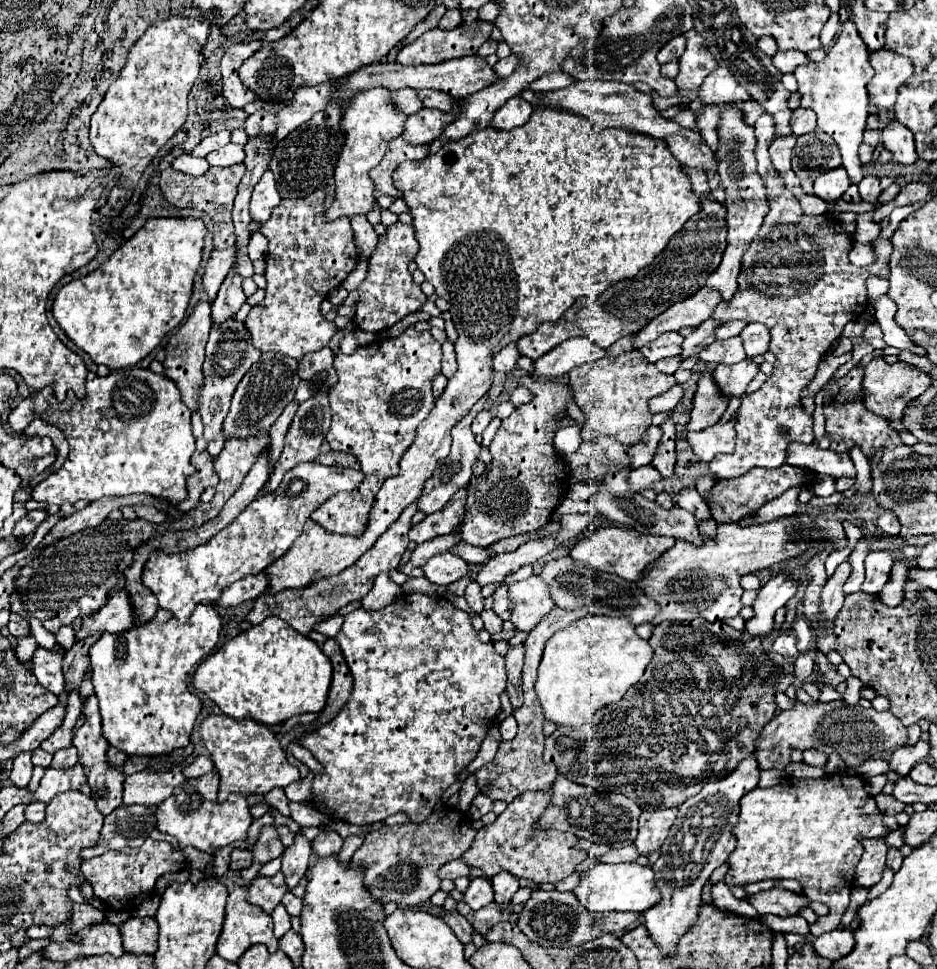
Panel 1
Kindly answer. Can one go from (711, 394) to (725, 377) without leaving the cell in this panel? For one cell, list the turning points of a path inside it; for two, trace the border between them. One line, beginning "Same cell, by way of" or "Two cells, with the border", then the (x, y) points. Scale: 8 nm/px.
Two cells, with the border (712, 374), (713, 378), (715, 379), (715, 382), (717, 383), (717, 386), (720, 386), (720, 389), (722, 390), (724, 397), (730, 399)

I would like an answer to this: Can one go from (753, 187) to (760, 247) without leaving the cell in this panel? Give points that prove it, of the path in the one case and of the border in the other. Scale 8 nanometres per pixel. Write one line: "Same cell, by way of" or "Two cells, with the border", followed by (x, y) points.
Two cells, with the border (723, 301), (727, 301), (735, 295), (743, 254), (748, 250), (749, 244), (760, 230), (763, 220), (770, 210), (765, 183), (757, 172), (754, 127)

